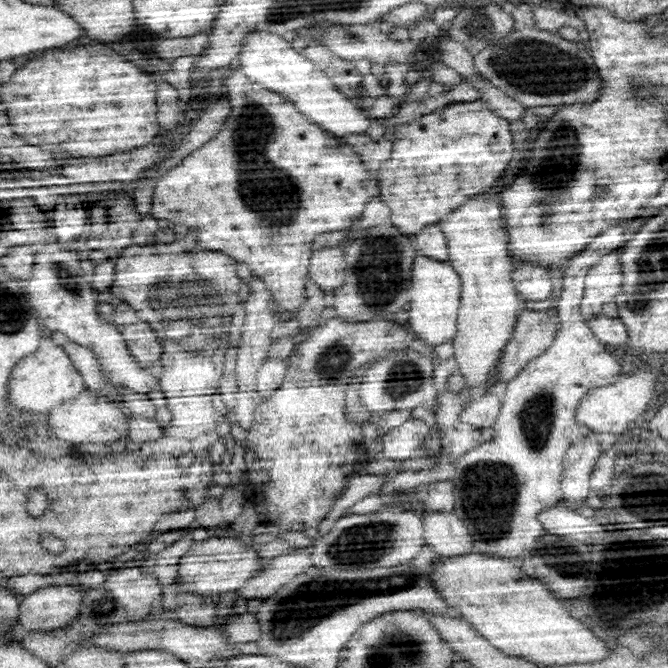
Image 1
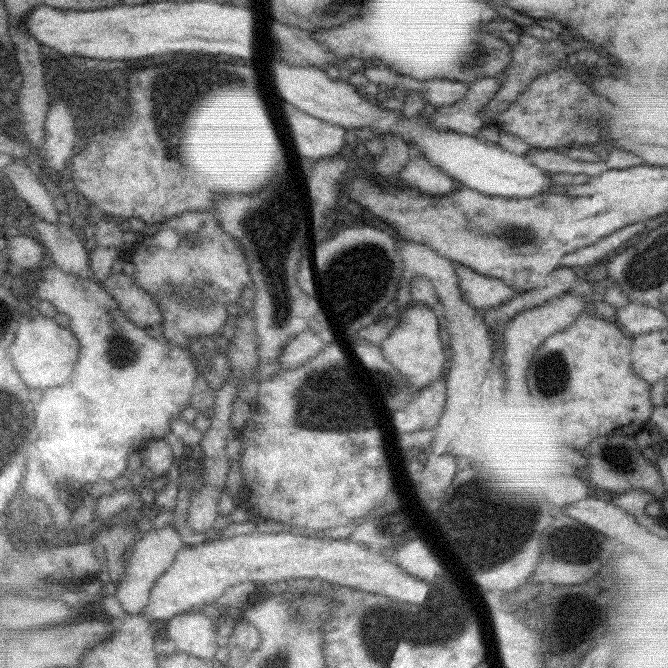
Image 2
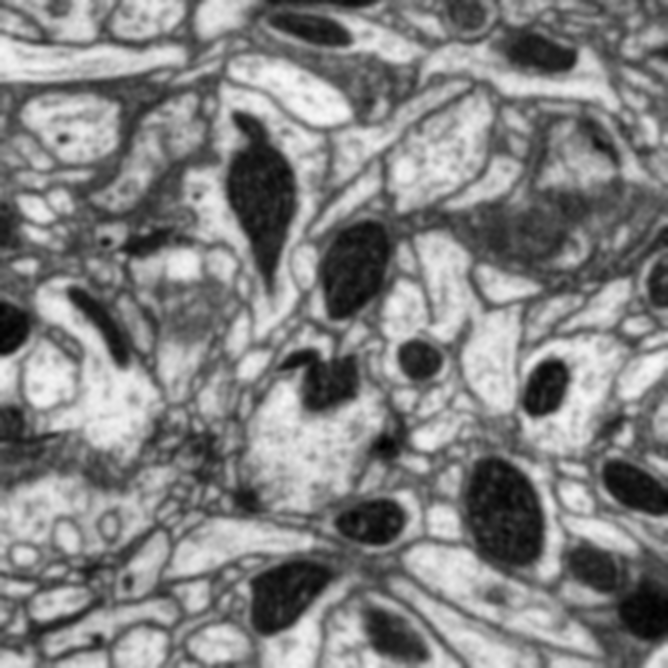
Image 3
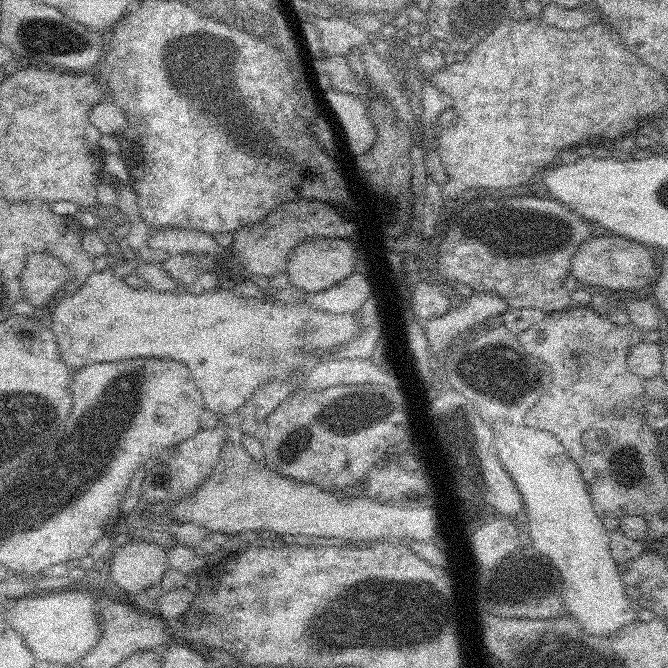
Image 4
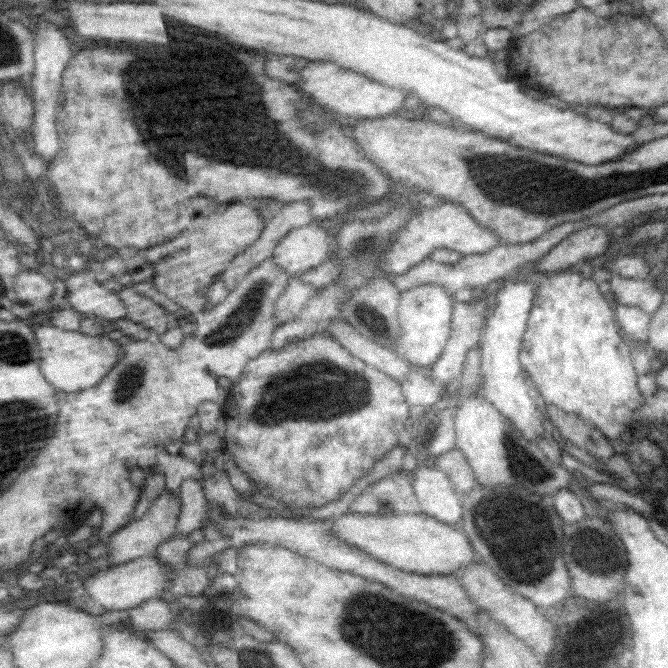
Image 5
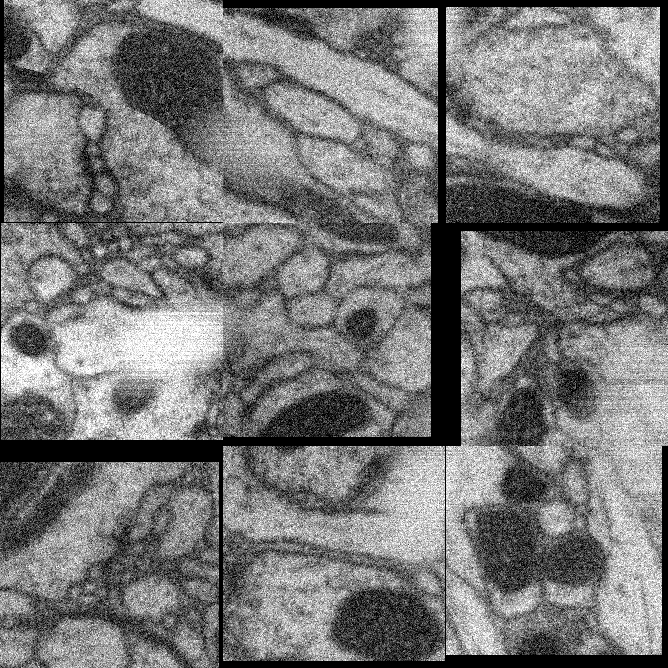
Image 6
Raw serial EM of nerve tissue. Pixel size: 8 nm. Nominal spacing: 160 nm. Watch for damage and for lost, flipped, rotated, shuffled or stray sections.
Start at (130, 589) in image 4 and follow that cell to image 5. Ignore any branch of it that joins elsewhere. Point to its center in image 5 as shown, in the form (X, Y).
(123, 588)

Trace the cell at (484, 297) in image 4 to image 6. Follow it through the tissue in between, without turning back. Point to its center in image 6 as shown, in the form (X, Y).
(503, 347)

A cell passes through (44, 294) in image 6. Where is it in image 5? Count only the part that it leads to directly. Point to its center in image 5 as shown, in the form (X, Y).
(33, 288)

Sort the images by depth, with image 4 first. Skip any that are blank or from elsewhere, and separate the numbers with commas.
4, 6, 5, 2, 3, 1

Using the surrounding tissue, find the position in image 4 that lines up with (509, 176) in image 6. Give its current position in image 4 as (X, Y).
(515, 183)

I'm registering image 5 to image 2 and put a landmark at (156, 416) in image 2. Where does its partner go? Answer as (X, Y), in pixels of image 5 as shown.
(157, 428)

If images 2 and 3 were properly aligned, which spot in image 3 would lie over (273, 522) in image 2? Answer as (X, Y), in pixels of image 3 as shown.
(258, 507)

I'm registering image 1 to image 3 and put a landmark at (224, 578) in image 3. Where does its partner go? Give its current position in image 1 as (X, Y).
(228, 604)

